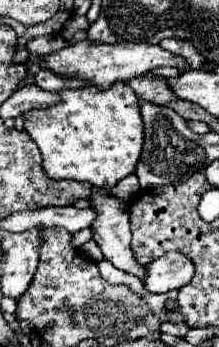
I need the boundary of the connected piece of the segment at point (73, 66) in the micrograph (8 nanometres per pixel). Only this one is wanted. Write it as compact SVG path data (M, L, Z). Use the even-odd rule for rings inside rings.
M90 41L72 43L66 49L48 55L46 67L58 75L68 75L68 77L76 75L80 79L88 79L100 89L108 89L116 81L130 81L132 77L144 75L156 67L176 67L180 73L188 71L184 57L176 57L174 53L168 53L166 49L162 49L160 45L130 43L130 41L122 41L122 43L114 43L114 45L90 43Z

